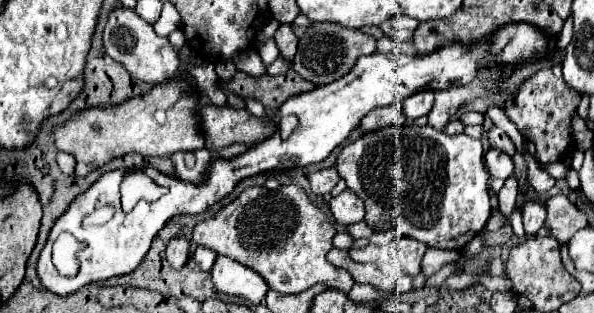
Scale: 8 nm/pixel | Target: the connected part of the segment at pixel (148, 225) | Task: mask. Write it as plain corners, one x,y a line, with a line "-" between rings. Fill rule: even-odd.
508,24
498,28
488,42
476,46
446,44
444,48
428,56
402,56
402,54
398,56
394,52
392,54
376,52
370,56
362,56
358,58
356,66
346,76
342,76
342,80
292,96
290,100
286,100
286,104
282,104
276,110
276,114
272,114
274,126
278,126
278,122
284,116
298,118
298,126
292,130
288,138
282,138
280,132
274,130
268,138
256,142
252,148
248,148
240,156
234,156
232,160
230,158
212,160
210,166
206,168
206,178
202,184
178,180
176,176
166,176
150,168
150,180
158,186
166,186
168,194
162,196
158,202
154,202
144,212
124,214
120,208
120,182
124,170
112,170
102,174
98,182
94,182
86,192
82,192
82,196
78,196
70,204
70,208
60,216
60,220
50,230
48,240
36,262
38,278
42,286
46,286
46,290
58,296
68,296
86,284
108,280
114,276
124,276
142,262
154,236
168,220
176,216
198,216
212,210
220,200
224,200
236,188
238,182
246,178
276,170
304,168
326,160
330,152
338,148
348,138
348,134
358,126
362,116
366,116
374,108
390,106
420,90
434,90
434,88
442,90
442,88
462,86
472,82
478,70
482,68
492,68
494,64
514,64
520,60
546,58
550,52
554,52
554,48
556,48
556,38
550,38
540,28
530,24
-
106,206
110,206
112,210
106,212
-
62,232
70,232
82,244
86,244
86,247
77,254
80,270
73,277
60,276
60,272
52,264
52,246

